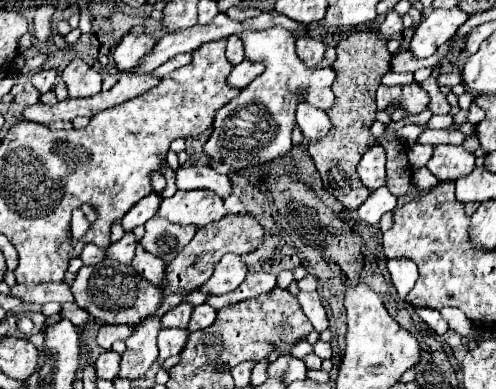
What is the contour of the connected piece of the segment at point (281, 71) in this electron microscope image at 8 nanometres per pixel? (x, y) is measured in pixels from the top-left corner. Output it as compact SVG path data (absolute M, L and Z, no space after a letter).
M276 26L264 32L244 32L240 36L250 62L266 64L264 72L240 90L240 96L224 104L214 118L212 134L204 144L204 154L214 162L226 162L230 172L274 162L286 156L292 148L290 136L296 126L296 108L306 102L320 110L332 108L336 70L332 66L310 68L296 54L296 38L292 32Z

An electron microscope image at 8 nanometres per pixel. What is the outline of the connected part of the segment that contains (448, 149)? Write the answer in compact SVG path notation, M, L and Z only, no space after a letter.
M440 144L434 148L434 154L428 160L426 168L442 182L448 182L448 180L454 182L462 176L468 176L474 170L474 160L476 156L466 152L464 146Z

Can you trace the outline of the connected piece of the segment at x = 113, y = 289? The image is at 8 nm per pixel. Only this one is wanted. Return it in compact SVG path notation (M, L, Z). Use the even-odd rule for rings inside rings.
M104 260L98 266L82 266L72 284L74 300L80 308L84 308L94 320L100 324L130 324L138 326L142 320L154 316L162 306L162 290L160 286L144 280L132 266Z

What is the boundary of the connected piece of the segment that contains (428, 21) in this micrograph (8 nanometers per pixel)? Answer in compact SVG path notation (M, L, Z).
M458 6L452 10L430 10L414 32L410 52L416 58L432 56L438 46L448 42L466 20L468 14Z

